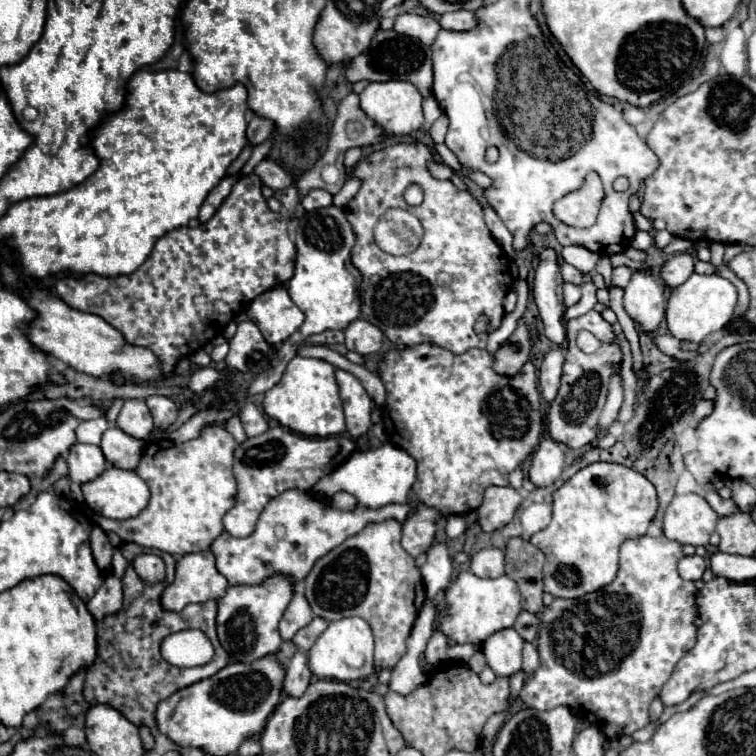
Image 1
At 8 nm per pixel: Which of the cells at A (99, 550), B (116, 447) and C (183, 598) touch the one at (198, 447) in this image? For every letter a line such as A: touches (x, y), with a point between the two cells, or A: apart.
A: touches (100, 527)
B: touches (138, 460)
C: touches (193, 552)

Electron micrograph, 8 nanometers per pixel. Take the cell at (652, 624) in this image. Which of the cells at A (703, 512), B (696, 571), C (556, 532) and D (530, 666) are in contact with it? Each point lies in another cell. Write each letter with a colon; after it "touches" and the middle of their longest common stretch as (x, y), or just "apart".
A: touches (674, 540)
B: touches (680, 575)
C: touches (607, 583)
D: touches (538, 659)

